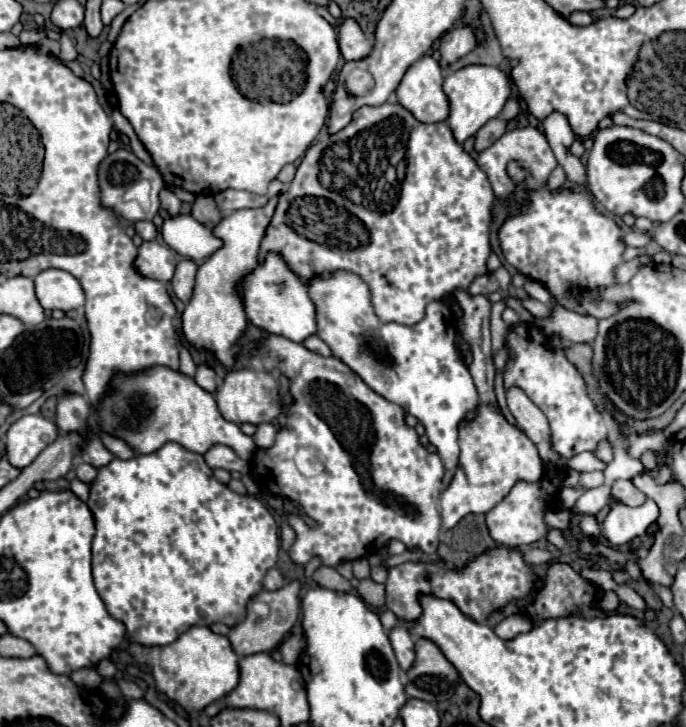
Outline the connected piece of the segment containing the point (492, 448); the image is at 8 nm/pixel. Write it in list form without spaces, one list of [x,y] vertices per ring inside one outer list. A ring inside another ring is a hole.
[[[480,404],[476,418],[470,418],[460,428],[460,464],[452,484],[440,496],[442,528],[452,530],[470,512],[488,512],[518,480],[538,482],[536,448],[532,442],[522,442],[522,430],[506,422],[500,412]]]

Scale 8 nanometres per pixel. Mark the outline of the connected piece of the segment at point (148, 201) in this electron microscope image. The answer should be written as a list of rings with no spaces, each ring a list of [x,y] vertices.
[[[116,150],[100,162],[98,186],[100,186],[100,198],[102,198],[104,208],[112,208],[118,216],[122,216],[130,222],[140,222],[140,220],[152,220],[156,216],[156,212],[160,208],[158,192],[164,188],[164,178],[160,176],[156,166],[144,164],[140,158],[134,156],[134,152]]]

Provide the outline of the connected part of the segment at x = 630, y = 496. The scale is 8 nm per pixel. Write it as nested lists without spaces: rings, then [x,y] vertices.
[[[620,480],[612,484],[612,498],[616,502],[628,504],[628,506],[640,506],[646,502],[646,496],[630,482],[630,480]]]

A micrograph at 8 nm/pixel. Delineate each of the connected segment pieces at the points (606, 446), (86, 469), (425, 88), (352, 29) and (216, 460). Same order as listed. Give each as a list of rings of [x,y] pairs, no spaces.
[[[602,440],[598,446],[596,446],[596,450],[594,450],[594,454],[596,454],[596,458],[600,458],[602,462],[612,462],[612,446],[610,446],[610,442],[608,440]]]
[[[86,462],[78,464],[78,468],[76,468],[76,476],[86,484],[90,484],[96,478],[96,474],[98,474],[98,470],[92,464],[86,464]]]
[[[432,56],[416,60],[396,88],[396,102],[420,122],[442,122],[448,118],[448,98],[442,90],[444,74]]]
[[[342,18],[338,24],[338,44],[344,60],[360,60],[368,56],[372,50],[372,44],[366,40],[364,32],[360,30],[358,22],[354,18]]]
[[[212,446],[206,454],[204,454],[204,460],[210,468],[224,468],[228,472],[240,472],[240,474],[246,474],[248,472],[248,462],[240,460],[230,448],[224,448],[224,446]]]

